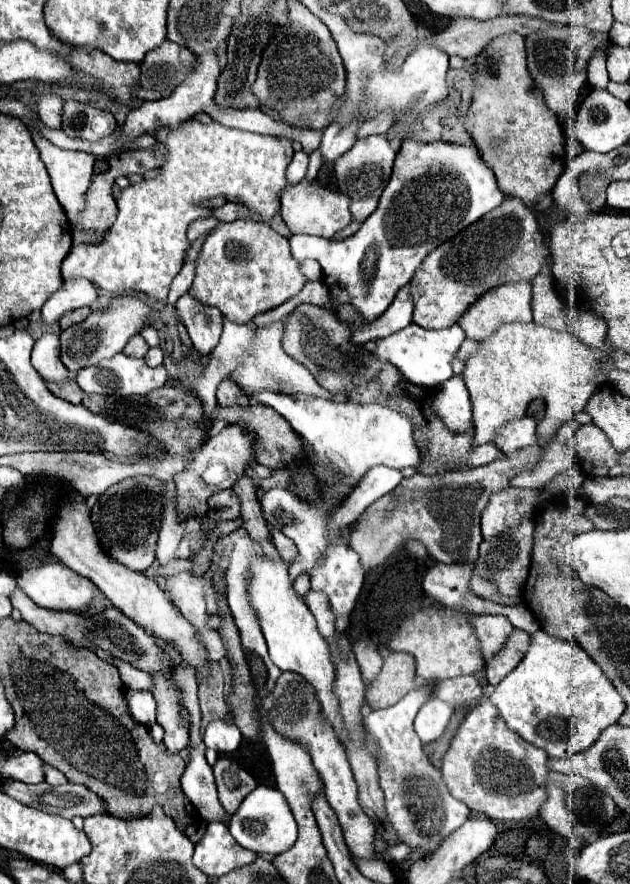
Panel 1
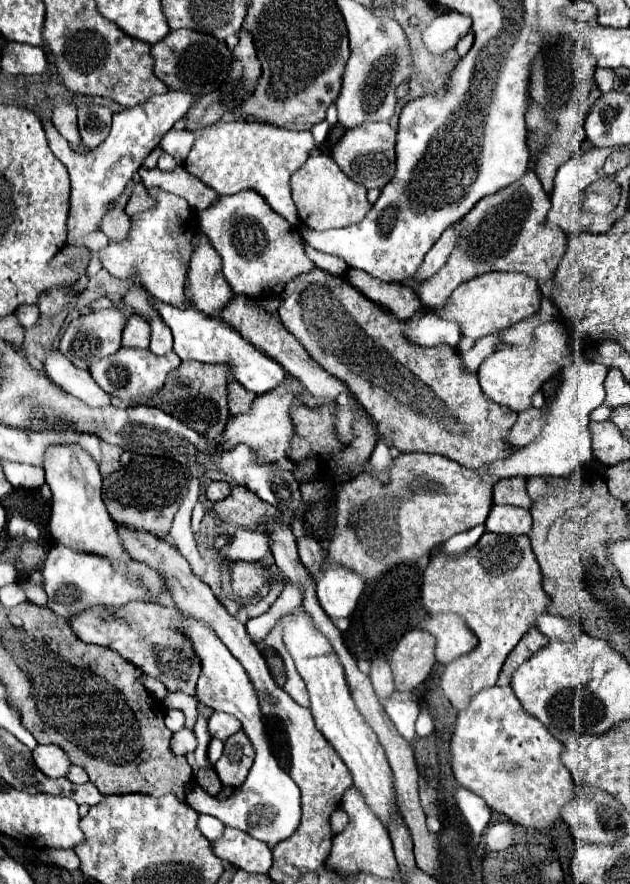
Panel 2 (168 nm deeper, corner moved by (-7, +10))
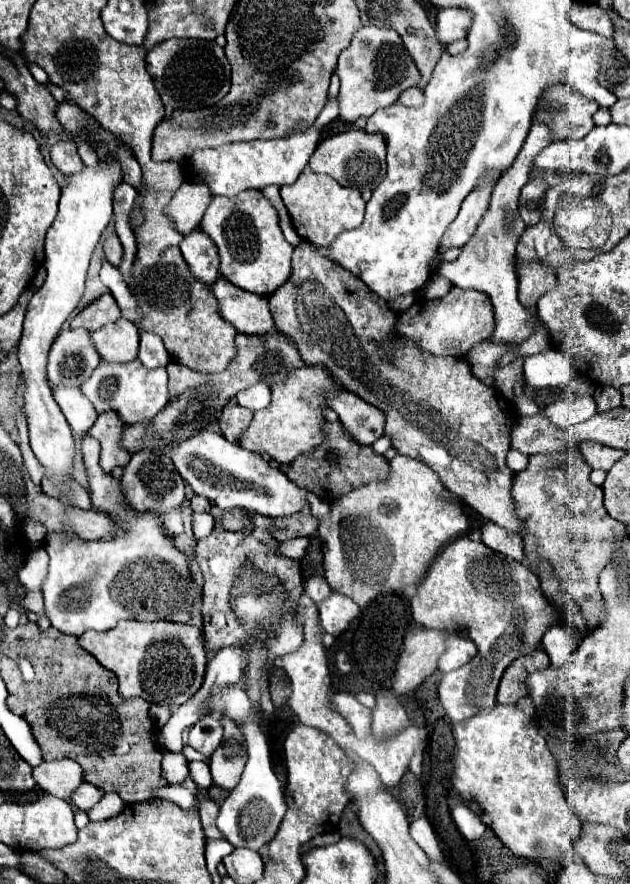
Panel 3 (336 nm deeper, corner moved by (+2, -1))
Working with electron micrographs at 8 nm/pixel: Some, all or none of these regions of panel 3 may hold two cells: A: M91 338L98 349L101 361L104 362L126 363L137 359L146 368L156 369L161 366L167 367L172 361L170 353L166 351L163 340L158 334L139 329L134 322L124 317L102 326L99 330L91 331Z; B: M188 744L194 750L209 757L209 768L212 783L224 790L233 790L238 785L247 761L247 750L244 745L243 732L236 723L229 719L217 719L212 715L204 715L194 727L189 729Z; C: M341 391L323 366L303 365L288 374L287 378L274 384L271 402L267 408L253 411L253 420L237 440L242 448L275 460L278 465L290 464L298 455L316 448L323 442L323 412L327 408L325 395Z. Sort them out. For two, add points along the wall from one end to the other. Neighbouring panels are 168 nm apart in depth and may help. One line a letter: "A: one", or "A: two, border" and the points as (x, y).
A: two, border (139, 329), (138, 344), (137, 358)
B: two, border (220, 720), (222, 726), (221, 742), (210, 757)
C: one

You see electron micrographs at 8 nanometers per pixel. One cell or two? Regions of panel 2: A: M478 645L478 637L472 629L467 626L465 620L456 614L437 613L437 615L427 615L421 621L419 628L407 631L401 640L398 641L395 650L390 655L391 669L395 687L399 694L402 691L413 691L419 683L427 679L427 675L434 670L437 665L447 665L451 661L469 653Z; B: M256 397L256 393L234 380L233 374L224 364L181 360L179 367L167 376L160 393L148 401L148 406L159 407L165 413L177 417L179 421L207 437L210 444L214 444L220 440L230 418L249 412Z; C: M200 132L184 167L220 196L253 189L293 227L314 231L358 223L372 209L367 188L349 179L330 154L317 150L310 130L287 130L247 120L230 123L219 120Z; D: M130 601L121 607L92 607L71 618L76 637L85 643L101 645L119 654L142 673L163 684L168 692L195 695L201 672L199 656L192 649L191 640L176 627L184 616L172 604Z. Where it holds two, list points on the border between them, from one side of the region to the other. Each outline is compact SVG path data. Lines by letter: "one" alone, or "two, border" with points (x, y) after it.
A: two, border (419, 628), (426, 629), (434, 637), (435, 661), (437, 664)
B: two, border (233, 380), (227, 385), (227, 408), (231, 416)
C: two, border (317, 150), (289, 178), (290, 193), (301, 226)
D: one

